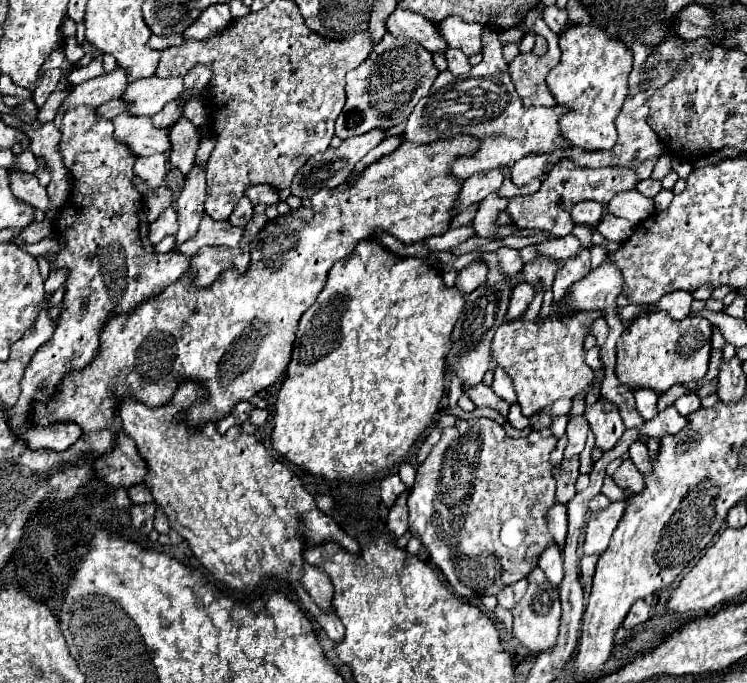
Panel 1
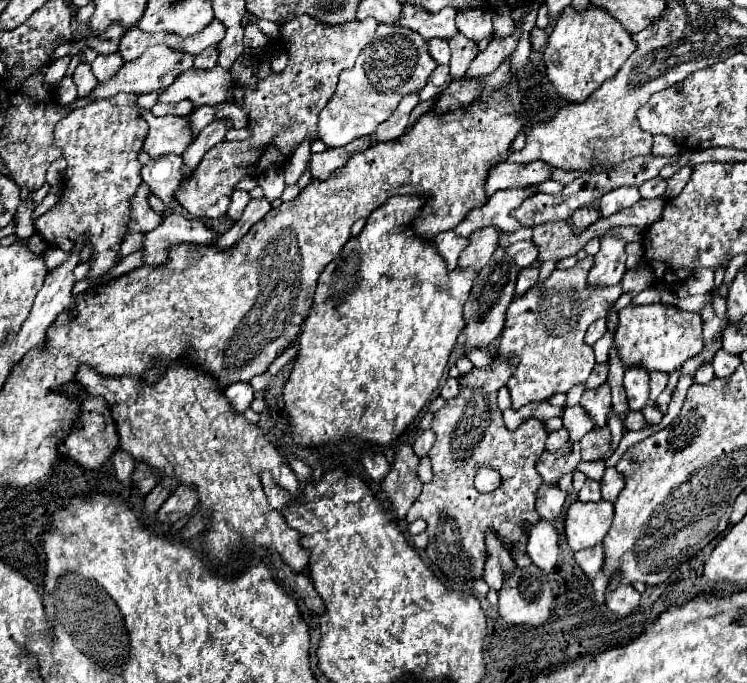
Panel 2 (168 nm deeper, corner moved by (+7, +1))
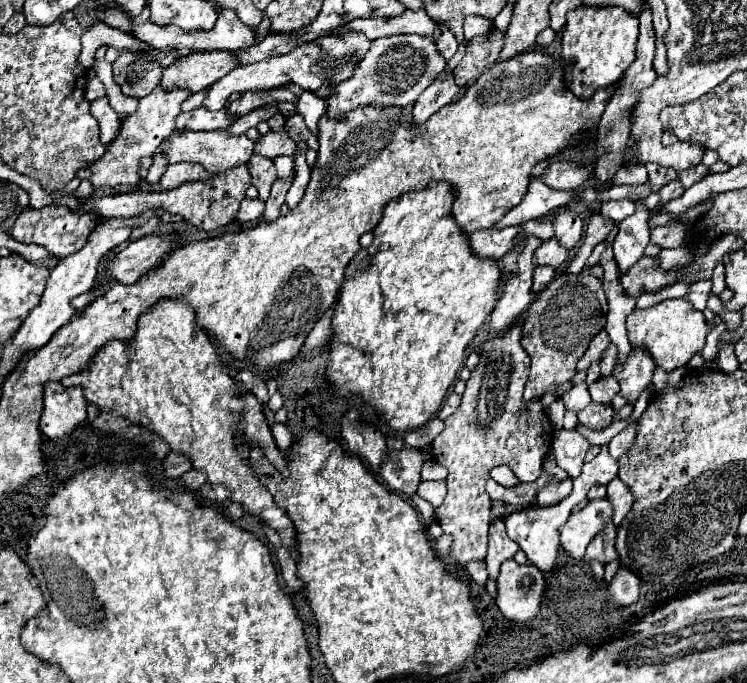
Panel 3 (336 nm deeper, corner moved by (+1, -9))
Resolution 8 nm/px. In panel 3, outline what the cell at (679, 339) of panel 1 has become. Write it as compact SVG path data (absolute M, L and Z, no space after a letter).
M667 298L659 304L645 308L645 310L633 310L627 316L627 332L631 346L647 348L655 360L657 366L665 370L675 370L685 366L695 352L699 352L705 346L705 338L709 334L709 324L703 316L703 312L695 310L691 302L685 298Z

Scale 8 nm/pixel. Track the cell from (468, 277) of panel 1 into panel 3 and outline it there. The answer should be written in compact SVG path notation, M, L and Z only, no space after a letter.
M507 226L507 228L487 228L471 234L473 252L481 258L495 258L501 260L513 246L515 238L521 232L521 226Z

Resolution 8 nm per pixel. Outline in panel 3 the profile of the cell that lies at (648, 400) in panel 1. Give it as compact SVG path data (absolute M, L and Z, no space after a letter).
M633 348L625 362L615 362L613 376L621 384L621 392L627 402L639 398L639 394L651 384L651 376L655 370L655 362L647 354L645 348Z

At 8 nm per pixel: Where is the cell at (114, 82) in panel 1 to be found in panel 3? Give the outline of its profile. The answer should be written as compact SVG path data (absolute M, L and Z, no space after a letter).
M201 52L197 56L185 56L167 66L161 78L163 88L187 88L199 92L209 88L221 76L241 66L235 52Z

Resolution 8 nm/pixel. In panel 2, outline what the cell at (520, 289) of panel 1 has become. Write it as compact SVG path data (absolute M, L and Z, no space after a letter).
M523 268L521 272L519 272L519 278L517 278L517 286L515 286L515 294L517 296L521 296L521 294L525 294L529 288L533 288L535 284L537 284L537 274L539 274L539 270L537 268Z

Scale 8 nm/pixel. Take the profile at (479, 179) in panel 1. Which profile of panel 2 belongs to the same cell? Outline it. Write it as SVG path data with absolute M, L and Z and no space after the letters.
M501 162L489 168L485 180L487 196L493 196L497 190L503 188L517 188L517 186L531 186L545 182L551 174L551 166L545 162L529 162L529 164L507 164Z

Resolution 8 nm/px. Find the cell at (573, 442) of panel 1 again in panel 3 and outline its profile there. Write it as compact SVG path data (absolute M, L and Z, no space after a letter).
M591 402L577 416L579 416L579 424L583 424L587 428L593 428L593 430L603 430L613 420L613 406L611 404L593 404Z

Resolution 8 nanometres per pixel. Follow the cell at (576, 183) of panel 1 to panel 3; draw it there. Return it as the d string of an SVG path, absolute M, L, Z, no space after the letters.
M647 164L647 172L649 172L649 186L653 188L653 192L659 188L663 188L663 184L671 182L673 178L677 178L677 172L673 168L667 166L659 166L659 164Z

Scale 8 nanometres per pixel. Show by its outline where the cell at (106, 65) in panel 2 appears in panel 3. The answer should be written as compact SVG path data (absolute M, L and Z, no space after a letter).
M123 50L121 56L113 62L115 82L121 86L125 96L143 98L159 86L163 66L153 60L147 52L141 50Z

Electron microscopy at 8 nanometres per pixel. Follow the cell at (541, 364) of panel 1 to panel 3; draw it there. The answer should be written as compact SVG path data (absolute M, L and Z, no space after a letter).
M587 272L563 274L535 296L523 320L523 348L531 356L523 400L531 400L551 388L555 388L557 394L563 396L571 388L569 380L575 374L575 364L587 350L591 338L605 328L605 316L607 298L603 294L601 280Z

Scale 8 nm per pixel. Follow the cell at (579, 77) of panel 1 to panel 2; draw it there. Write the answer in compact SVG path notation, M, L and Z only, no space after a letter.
M567 6L559 16L553 32L549 34L543 62L555 92L567 102L583 102L605 80L611 80L619 72L633 50L635 46L631 34L607 10L589 8L585 12L577 12Z

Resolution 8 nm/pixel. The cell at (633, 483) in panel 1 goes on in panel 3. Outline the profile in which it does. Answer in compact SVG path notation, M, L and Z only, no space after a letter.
M613 478L609 484L607 484L607 498L611 500L613 504L613 524L619 526L623 522L623 518L629 514L631 510L631 504L633 504L633 494L631 490L619 480L619 478Z

